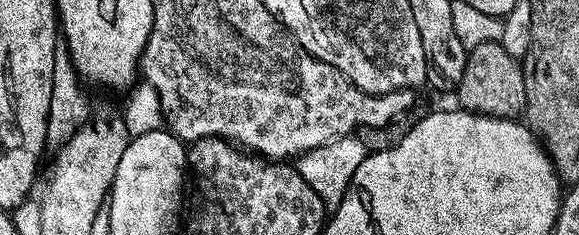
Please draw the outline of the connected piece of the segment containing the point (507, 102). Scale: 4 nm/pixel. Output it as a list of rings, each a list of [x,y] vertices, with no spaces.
[[[500,41],[486,42],[478,47],[469,49],[466,60],[466,72],[462,72],[462,80],[454,91],[459,109],[470,110],[474,114],[487,114],[489,118],[519,119],[526,108],[526,80],[521,59],[510,56],[506,48],[502,48]]]

